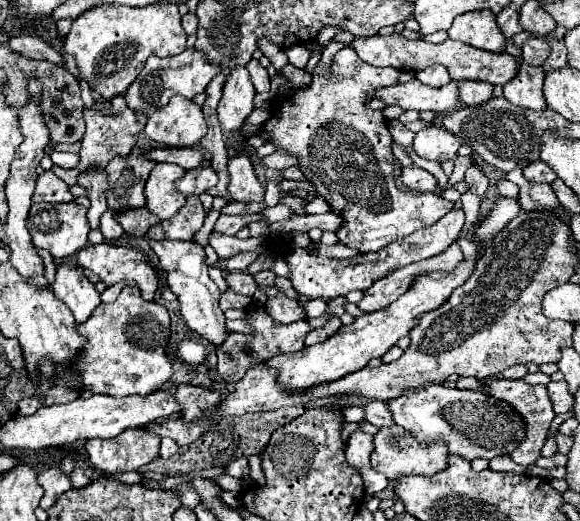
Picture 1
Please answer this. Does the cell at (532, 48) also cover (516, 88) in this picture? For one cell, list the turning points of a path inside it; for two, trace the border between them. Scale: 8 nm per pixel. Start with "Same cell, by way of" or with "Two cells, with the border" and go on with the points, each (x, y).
Two cells, with the border (520, 62), (527, 62), (529, 65), (542, 67)

